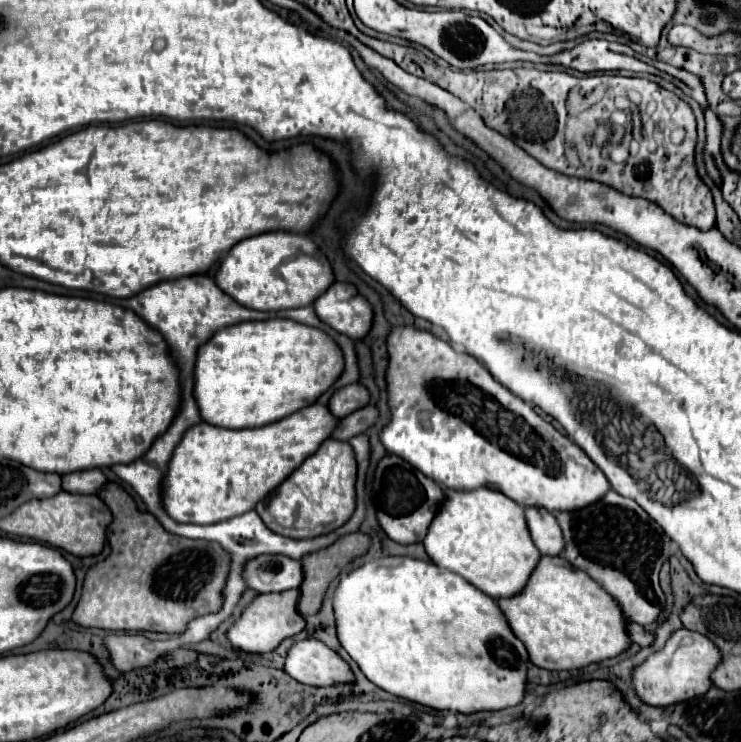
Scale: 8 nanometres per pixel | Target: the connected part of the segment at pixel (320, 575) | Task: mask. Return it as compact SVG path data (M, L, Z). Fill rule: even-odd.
M350 533L350 535L342 535L340 539L336 539L336 543L332 543L330 547L324 547L324 549L314 551L314 553L306 553L300 559L302 571L304 571L304 581L298 587L300 589L300 599L298 599L298 605L296 605L298 613L300 615L312 615L312 613L316 613L320 609L320 605L322 605L322 597L324 597L324 591L326 591L328 583L346 567L346 563L350 561L350 557L366 553L368 545L370 545L368 535L364 535L364 533Z

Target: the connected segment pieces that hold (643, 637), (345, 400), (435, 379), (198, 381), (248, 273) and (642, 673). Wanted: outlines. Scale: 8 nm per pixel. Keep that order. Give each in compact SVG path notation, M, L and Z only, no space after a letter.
M626 623L626 631L628 631L628 635L630 635L630 639L632 641L636 641L640 647L646 647L646 645L650 645L652 643L652 633L648 633L642 625L638 625L638 623Z
M352 383L352 385L346 385L346 387L338 389L338 391L332 395L332 399L330 399L330 403L328 403L328 409L330 409L330 413L332 413L334 417L342 419L342 417L346 417L348 413L364 407L366 403L368 403L368 391L366 391L362 385Z
M414 325L390 327L386 337L388 367L388 407L390 423L380 429L378 437L388 453L394 453L420 469L428 479L448 489L496 489L518 505L536 505L548 511L578 509L604 497L610 489L604 473L588 455L564 437L554 425L546 423L528 403L502 387L488 369L468 353L456 353L446 341Z
M288 319L246 321L218 329L196 351L194 399L202 421L226 427L262 427L314 403L342 373L340 347L320 329Z
M268 231L236 243L222 259L214 283L234 301L256 311L280 311L306 307L334 281L330 263L318 245L296 233Z
M678 629L660 651L652 653L644 663L632 669L632 689L648 705L672 705L676 701L706 693L712 687L710 673L718 661L720 651L712 645L712 641L700 633Z

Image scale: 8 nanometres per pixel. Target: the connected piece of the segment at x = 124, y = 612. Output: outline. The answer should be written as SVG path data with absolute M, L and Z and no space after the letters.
M106 483L96 495L106 503L114 517L108 527L108 543L112 551L104 561L88 569L80 601L72 613L74 623L110 631L182 633L184 625L194 617L220 609L220 591L228 573L228 553L224 553L220 545L210 541L188 541L184 537L170 535L150 513L140 513L134 499L118 483Z

